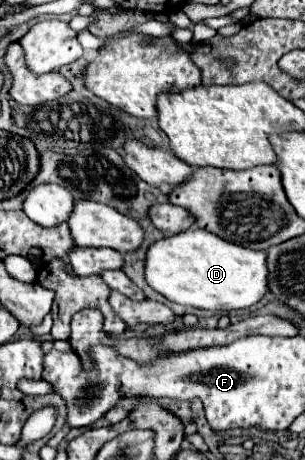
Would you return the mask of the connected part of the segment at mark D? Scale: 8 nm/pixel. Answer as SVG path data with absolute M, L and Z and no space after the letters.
M191 227L189 231L159 239L157 243L149 245L145 253L145 281L161 293L165 299L179 303L179 305L191 305L199 309L209 311L233 311L233 309L247 309L255 305L265 293L267 293L267 267L265 267L265 251L253 251L239 245L233 245L213 233L207 233L205 229Z

